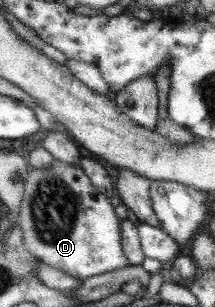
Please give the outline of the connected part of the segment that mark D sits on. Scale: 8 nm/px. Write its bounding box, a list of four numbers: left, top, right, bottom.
[16,159,128,280]

